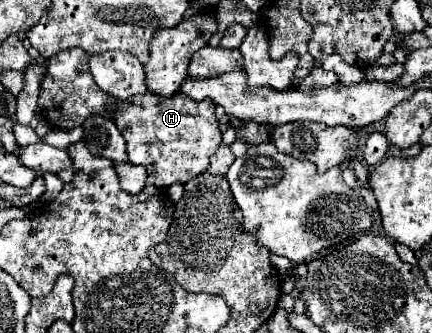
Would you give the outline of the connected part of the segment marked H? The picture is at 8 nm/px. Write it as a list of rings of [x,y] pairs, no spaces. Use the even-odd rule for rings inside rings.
[[[153,93],[147,95],[135,95],[135,99],[123,101],[123,113],[115,115],[113,119],[123,133],[127,141],[127,155],[129,163],[147,167],[147,185],[167,189],[173,183],[187,183],[201,175],[209,167],[209,157],[217,151],[221,145],[221,131],[219,131],[219,119],[215,115],[215,103],[213,101],[195,101],[183,93],[173,97],[159,97]]]

